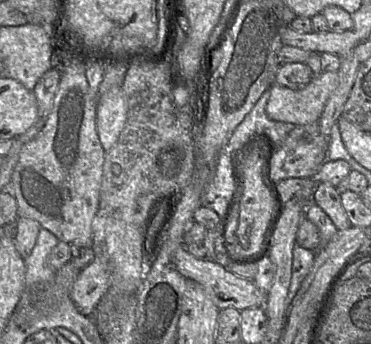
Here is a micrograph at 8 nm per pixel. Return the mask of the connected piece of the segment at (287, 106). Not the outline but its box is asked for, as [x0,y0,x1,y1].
[266,72,338,125]

